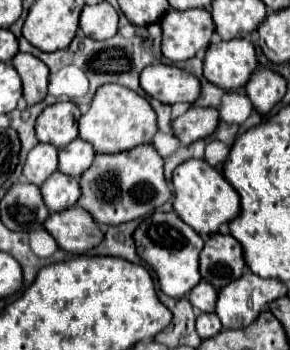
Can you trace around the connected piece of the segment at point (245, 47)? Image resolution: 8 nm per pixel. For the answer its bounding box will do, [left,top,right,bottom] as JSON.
[204,38,256,92]

